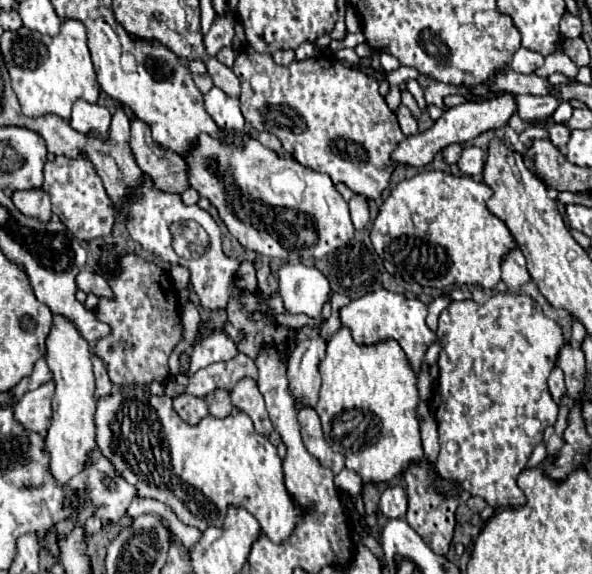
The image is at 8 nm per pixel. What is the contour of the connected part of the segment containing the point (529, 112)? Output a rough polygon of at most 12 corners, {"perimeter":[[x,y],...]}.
{"perimeter":[[555,94],[519,96],[521,120],[543,120],[561,100]]}

